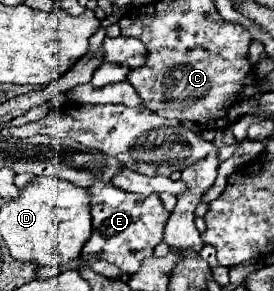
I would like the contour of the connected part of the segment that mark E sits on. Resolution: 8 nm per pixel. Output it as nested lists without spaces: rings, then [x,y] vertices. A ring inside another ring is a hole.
[[[93,184],[91,194],[91,216],[93,216],[93,234],[83,246],[83,254],[117,264],[123,272],[133,274],[141,260],[153,254],[153,248],[163,240],[163,228],[167,224],[169,212],[163,208],[159,196],[139,196],[133,192],[123,192],[113,184]]]

